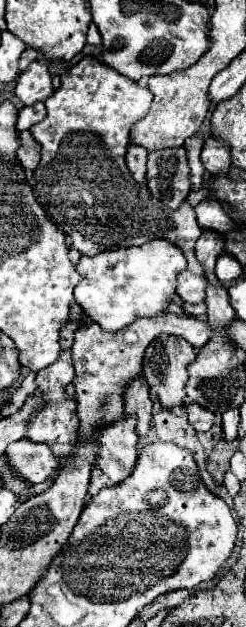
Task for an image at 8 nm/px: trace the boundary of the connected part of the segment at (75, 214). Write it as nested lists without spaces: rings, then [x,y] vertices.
[[[93,57],[81,59],[61,75],[61,87],[45,101],[47,117],[29,129],[41,143],[41,161],[35,171],[35,179],[43,181],[39,201],[49,205],[51,217],[69,235],[71,247],[83,255],[155,237],[173,239],[189,261],[189,267],[177,277],[177,293],[185,303],[197,305],[205,301],[207,277],[195,257],[195,241],[201,229],[193,207],[187,201],[177,211],[161,205],[159,199],[137,185],[125,165],[129,131],[147,115],[151,101],[153,95],[147,87],[139,87]]]

